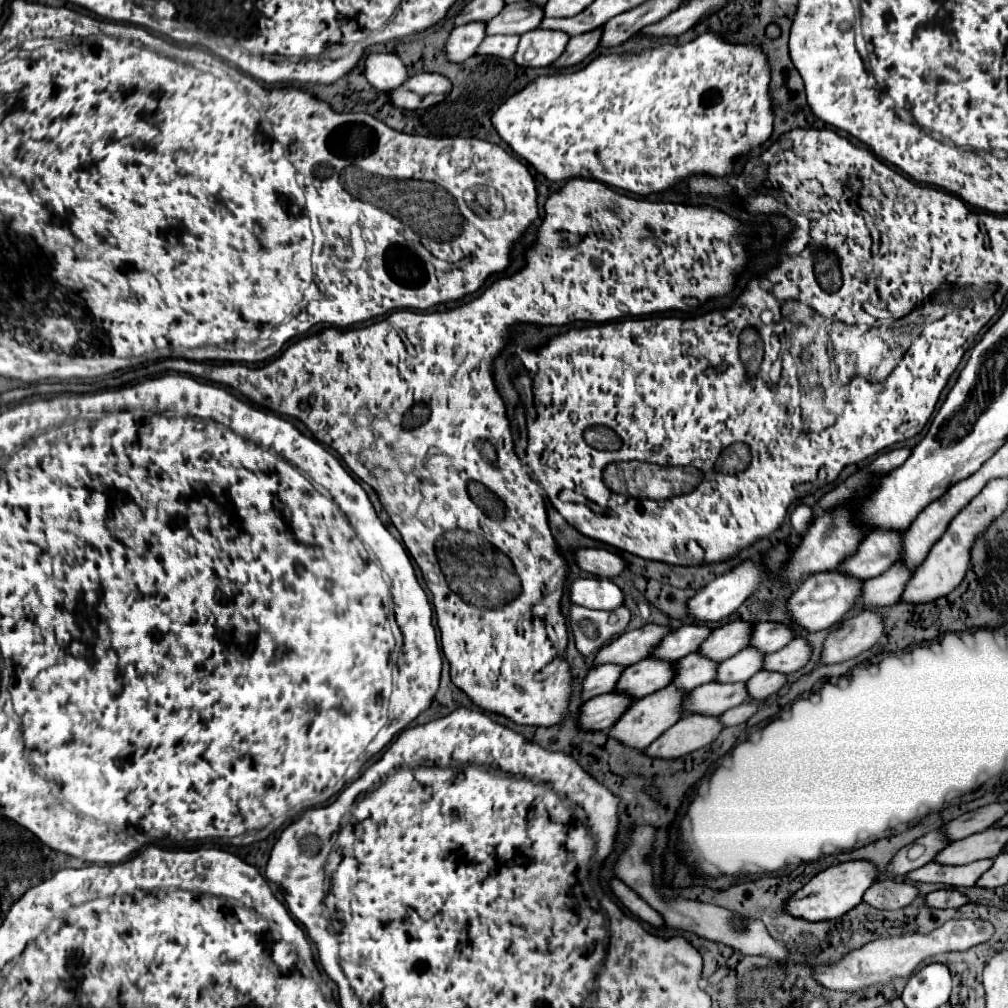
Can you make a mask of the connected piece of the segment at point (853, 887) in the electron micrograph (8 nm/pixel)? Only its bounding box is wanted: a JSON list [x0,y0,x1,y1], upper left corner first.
[785,861,877,921]

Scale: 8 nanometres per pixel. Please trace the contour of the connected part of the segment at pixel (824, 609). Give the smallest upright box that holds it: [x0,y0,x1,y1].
[787,571,863,633]

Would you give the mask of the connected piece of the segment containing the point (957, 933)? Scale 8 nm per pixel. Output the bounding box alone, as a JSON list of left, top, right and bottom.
[811,919,993,991]

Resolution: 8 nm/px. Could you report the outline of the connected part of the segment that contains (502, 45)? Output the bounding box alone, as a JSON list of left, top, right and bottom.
[475,35,519,59]

